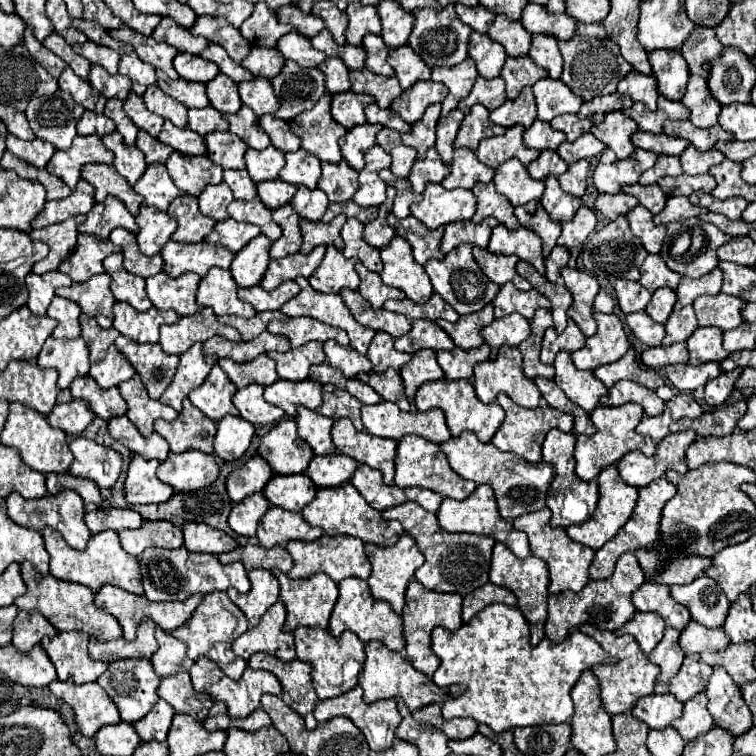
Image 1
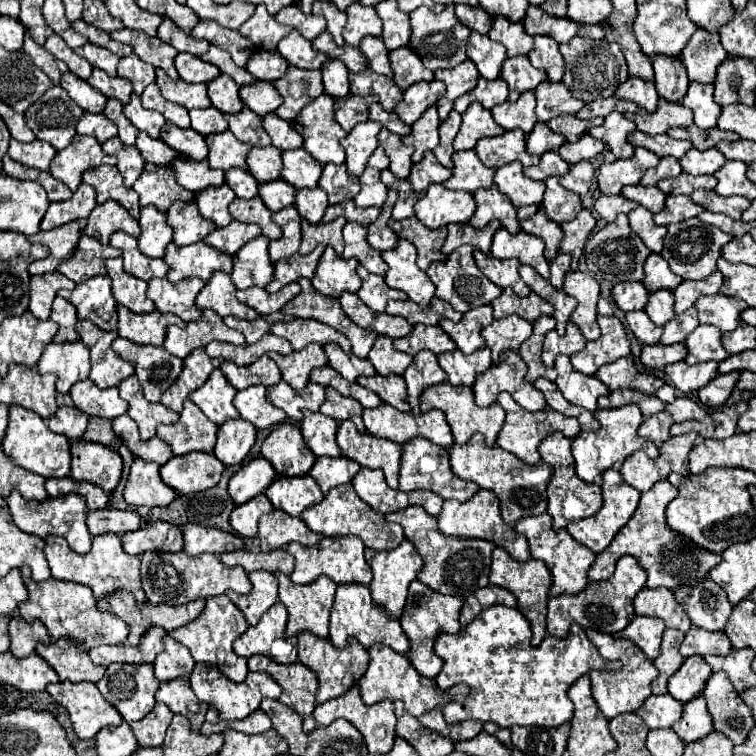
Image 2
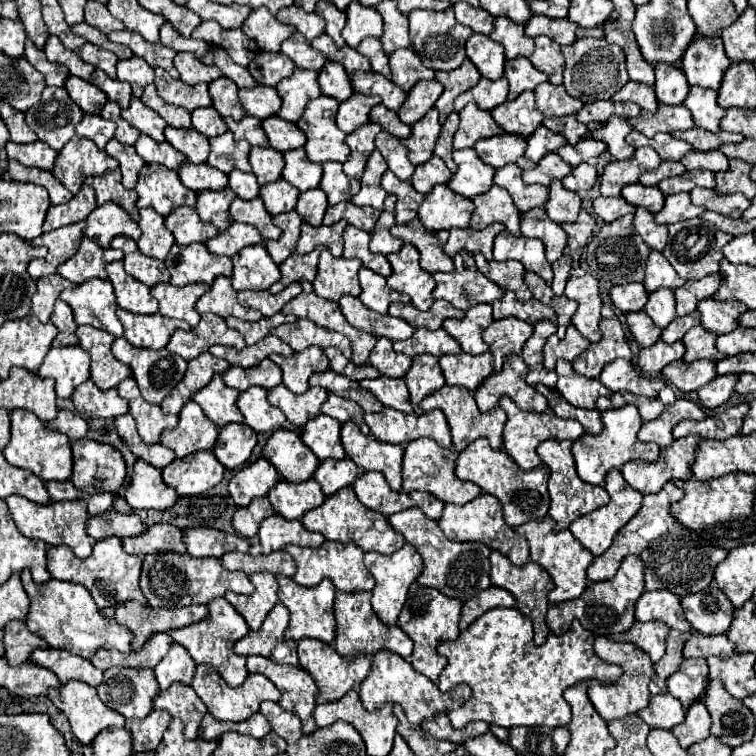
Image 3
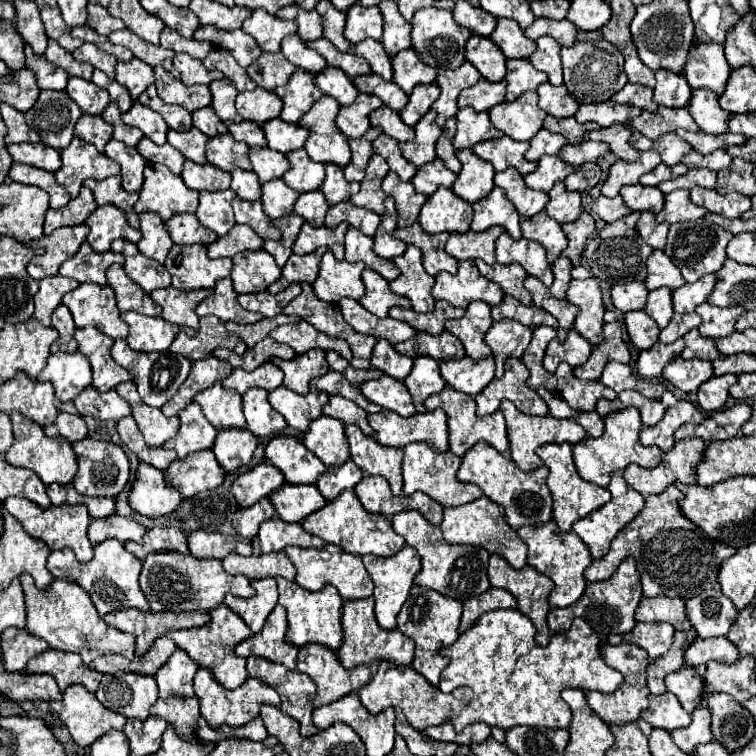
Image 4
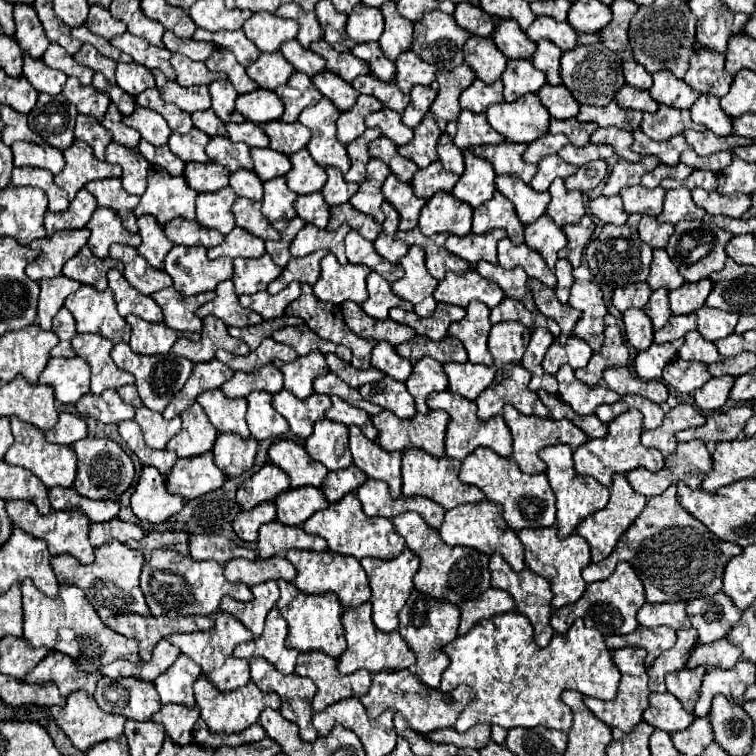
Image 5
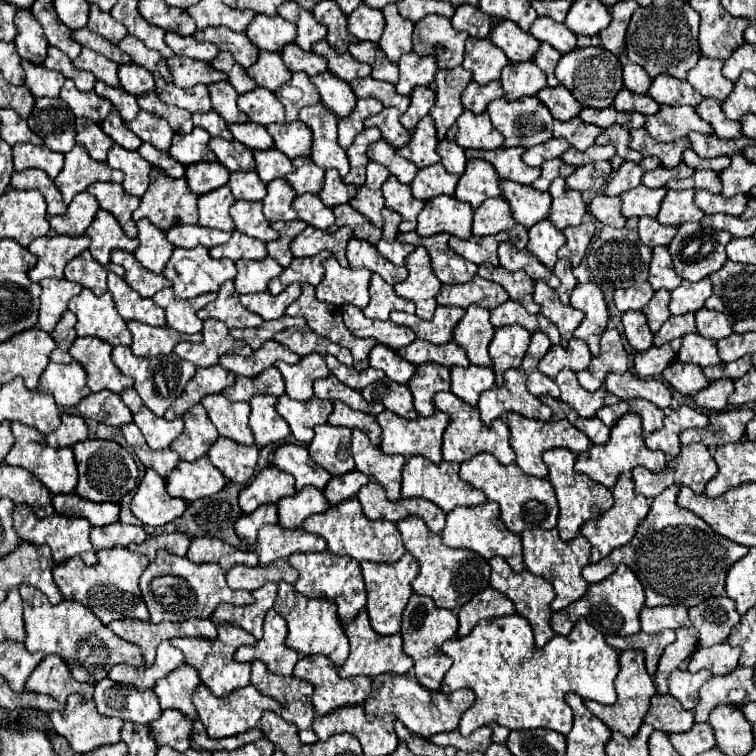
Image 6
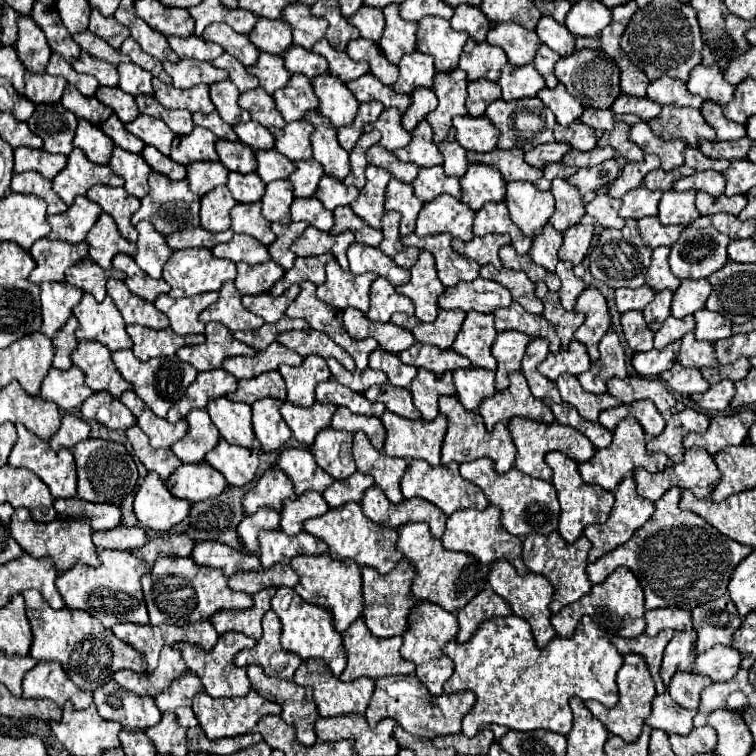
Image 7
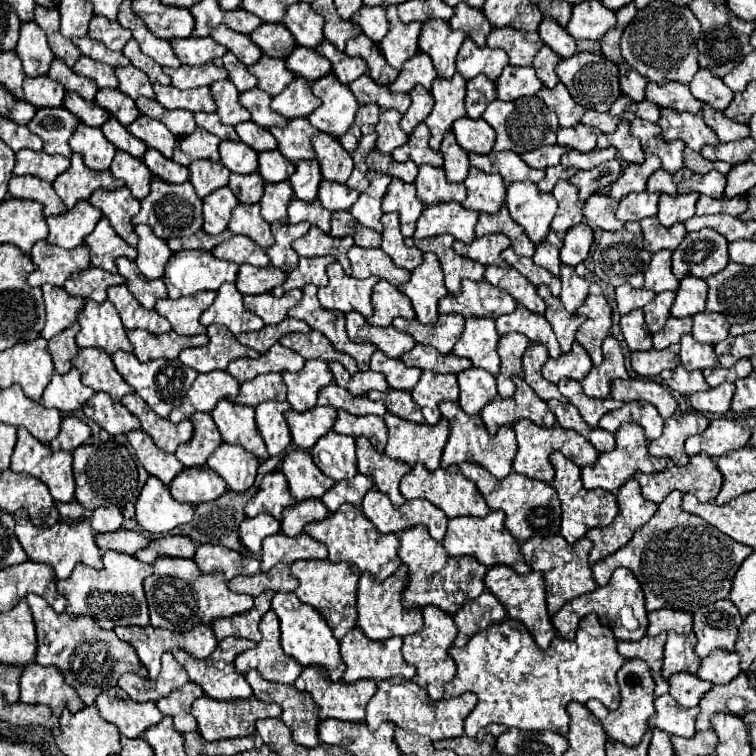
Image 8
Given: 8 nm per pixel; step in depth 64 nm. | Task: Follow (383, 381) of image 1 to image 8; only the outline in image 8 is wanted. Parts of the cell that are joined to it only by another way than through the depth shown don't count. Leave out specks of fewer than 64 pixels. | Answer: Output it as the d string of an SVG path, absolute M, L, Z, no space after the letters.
M388 388L388 392L368 392L366 394L370 400L382 400L388 408L388 412L404 418L404 420L410 420L410 422L424 422L422 418L422 412L420 412L420 406L412 400L410 392L404 392L404 390L394 390L394 388Z

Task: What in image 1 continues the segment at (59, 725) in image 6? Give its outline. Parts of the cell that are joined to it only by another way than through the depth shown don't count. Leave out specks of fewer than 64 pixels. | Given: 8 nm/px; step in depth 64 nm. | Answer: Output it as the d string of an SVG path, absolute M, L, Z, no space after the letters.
M56 680L48 686L58 698L68 702L76 712L76 722L86 738L92 738L102 726L118 724L120 714L110 696L98 686L98 682L74 684L74 680Z

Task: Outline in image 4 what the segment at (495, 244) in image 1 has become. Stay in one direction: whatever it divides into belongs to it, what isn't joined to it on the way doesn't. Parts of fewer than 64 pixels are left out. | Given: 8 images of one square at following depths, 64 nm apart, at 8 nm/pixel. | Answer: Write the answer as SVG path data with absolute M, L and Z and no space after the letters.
M508 232L500 234L496 240L496 262L500 264L512 264L518 262L524 266L524 270L538 280L542 280L546 286L552 284L554 276L550 270L550 264L546 260L546 252L542 244L536 244L532 240L512 240Z

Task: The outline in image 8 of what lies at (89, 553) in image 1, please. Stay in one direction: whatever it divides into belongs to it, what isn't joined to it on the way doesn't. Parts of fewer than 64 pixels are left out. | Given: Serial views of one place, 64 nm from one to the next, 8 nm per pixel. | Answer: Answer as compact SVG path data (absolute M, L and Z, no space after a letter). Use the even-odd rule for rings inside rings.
M114 550L104 552L102 560L104 560L102 570L76 564L72 576L68 576L66 580L58 580L58 592L68 600L66 612L92 616L96 622L100 622L102 628L148 626L150 618L148 618L148 606L144 598L142 580L152 574L152 564L144 564L130 554L122 554ZM104 592L114 596L102 596Z

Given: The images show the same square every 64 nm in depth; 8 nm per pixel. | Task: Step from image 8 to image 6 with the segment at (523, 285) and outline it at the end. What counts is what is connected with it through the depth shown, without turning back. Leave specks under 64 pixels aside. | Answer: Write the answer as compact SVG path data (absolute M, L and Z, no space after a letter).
M480 264L478 266L478 276L498 282L500 286L506 288L506 292L510 294L510 300L520 302L530 314L538 314L540 306L534 302L532 298L532 278L528 278L524 272L508 272L500 266L492 266L492 264Z

